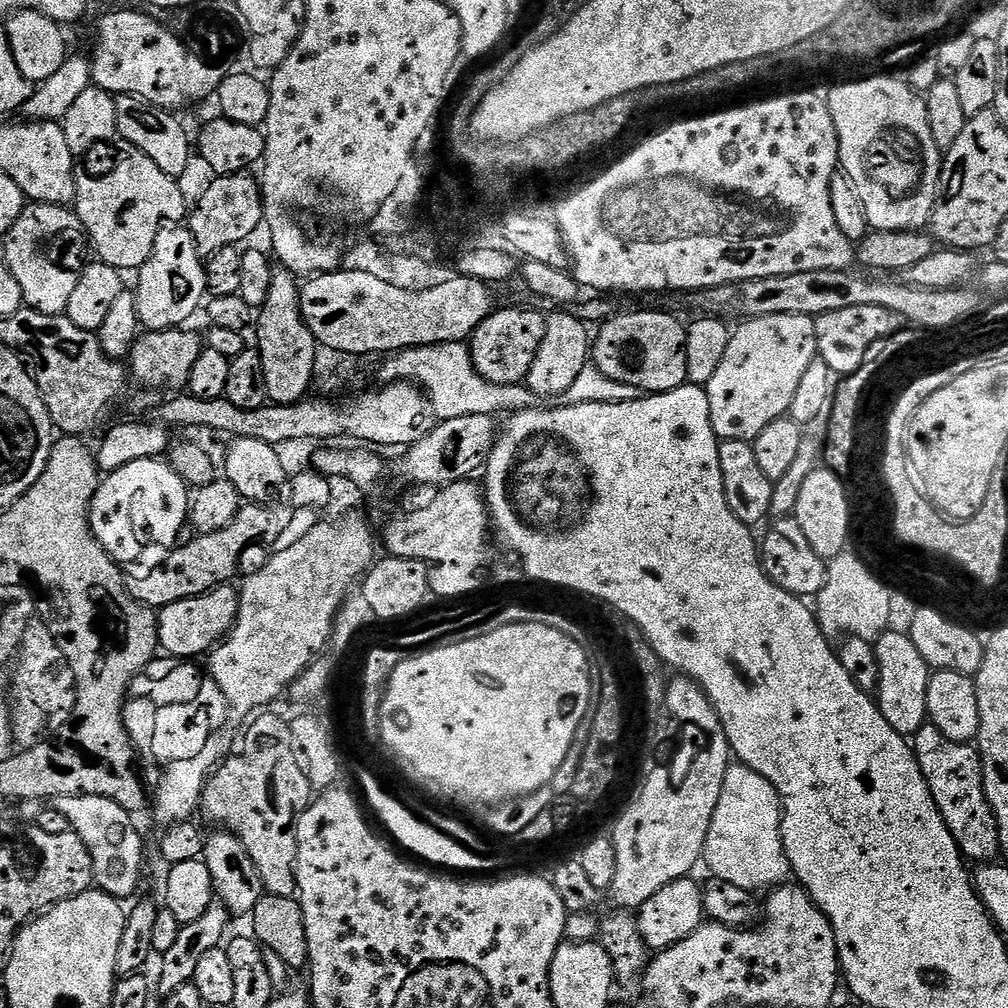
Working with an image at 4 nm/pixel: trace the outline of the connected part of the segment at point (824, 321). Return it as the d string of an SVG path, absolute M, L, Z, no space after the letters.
M850 306L847 310L834 310L825 316L817 316L815 321L816 350L819 359L824 360L829 370L840 378L848 376L854 370L861 368L864 361L868 359L870 353L879 345L880 341L887 340L902 324L901 317L882 306Z

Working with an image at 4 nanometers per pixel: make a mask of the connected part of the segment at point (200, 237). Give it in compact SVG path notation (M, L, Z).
M247 171L234 173L232 175L217 175L215 180L210 182L207 187L206 194L197 204L191 205L190 215L186 220L186 227L192 231L194 242L198 246L201 257L207 258L213 256L218 250L222 250L226 246L240 246L243 245L243 240L248 240L256 231L261 231L264 224L264 198L260 181L254 175Z

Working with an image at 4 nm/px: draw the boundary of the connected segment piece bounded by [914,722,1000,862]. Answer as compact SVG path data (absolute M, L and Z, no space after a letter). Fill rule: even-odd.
M931 722L924 723L914 737L916 761L928 783L930 794L954 838L961 856L969 861L992 862L1000 856L1000 827L984 793L980 754L972 744L948 740Z

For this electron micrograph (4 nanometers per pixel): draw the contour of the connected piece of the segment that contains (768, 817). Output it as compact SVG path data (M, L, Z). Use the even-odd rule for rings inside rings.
M739 762L729 763L722 798L718 798L704 843L702 860L708 863L709 873L753 894L759 893L759 888L771 890L785 883L790 869L782 846L781 815L780 796L762 774Z

